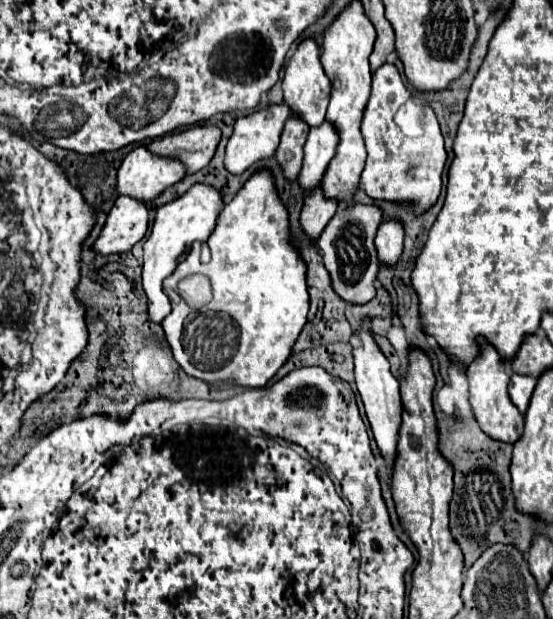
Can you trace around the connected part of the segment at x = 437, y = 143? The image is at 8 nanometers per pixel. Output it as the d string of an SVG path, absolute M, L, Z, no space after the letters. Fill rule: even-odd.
M385 62L373 72L361 134L367 148L367 162L361 174L363 190L377 200L413 202L417 212L425 212L439 196L447 152L435 112L423 98L411 98L395 64Z

